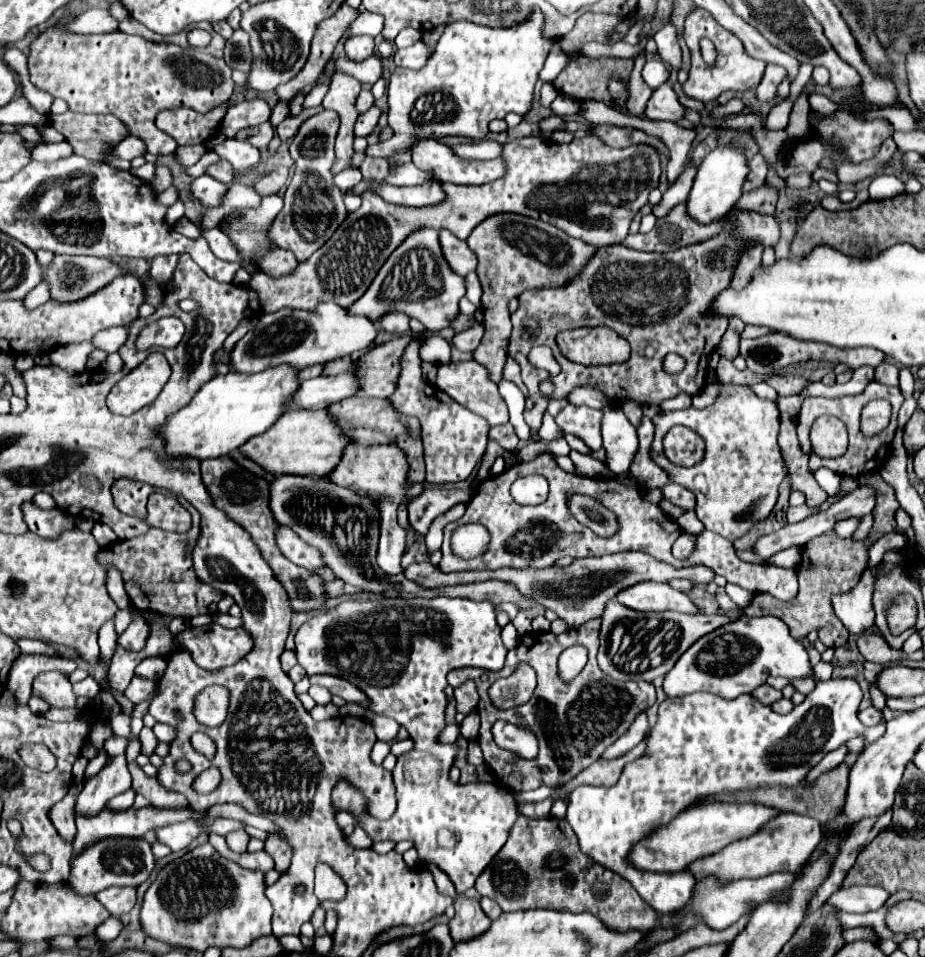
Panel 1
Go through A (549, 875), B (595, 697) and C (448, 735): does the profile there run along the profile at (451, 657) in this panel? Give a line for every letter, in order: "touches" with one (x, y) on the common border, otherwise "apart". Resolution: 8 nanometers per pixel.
A: touches (509, 833)
B: touches (504, 789)
C: touches (443, 742)

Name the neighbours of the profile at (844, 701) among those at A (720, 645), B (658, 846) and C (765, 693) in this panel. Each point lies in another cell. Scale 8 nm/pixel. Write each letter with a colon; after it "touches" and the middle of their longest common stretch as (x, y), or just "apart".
A: touches (711, 694)
B: touches (650, 834)
C: touches (759, 700)

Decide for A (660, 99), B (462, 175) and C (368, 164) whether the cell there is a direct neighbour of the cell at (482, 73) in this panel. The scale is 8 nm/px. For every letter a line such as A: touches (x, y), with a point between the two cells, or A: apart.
A: apart
B: touches (427, 140)
C: touches (379, 157)

